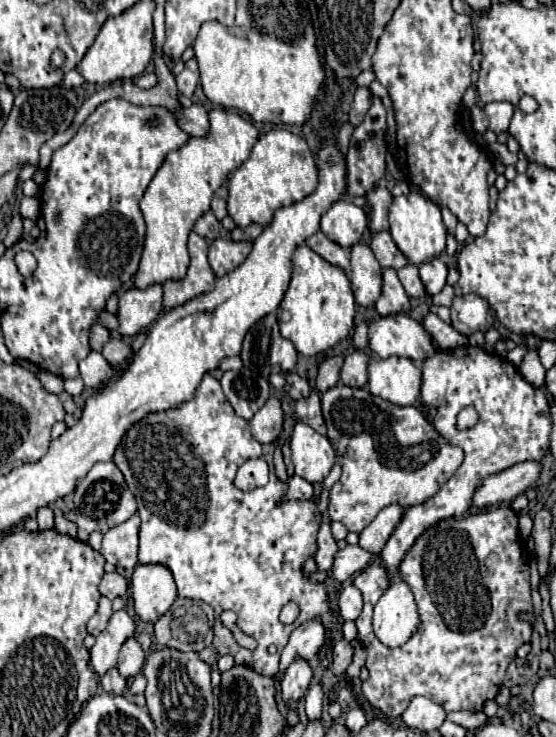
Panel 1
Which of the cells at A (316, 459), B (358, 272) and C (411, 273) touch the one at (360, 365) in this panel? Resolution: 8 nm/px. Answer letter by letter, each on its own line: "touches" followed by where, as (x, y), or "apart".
A: apart
B: apart
C: apart

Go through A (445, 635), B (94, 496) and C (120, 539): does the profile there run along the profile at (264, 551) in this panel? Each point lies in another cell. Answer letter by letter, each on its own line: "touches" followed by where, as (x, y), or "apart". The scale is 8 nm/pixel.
A: apart
B: touches (126, 484)
C: touches (138, 531)

